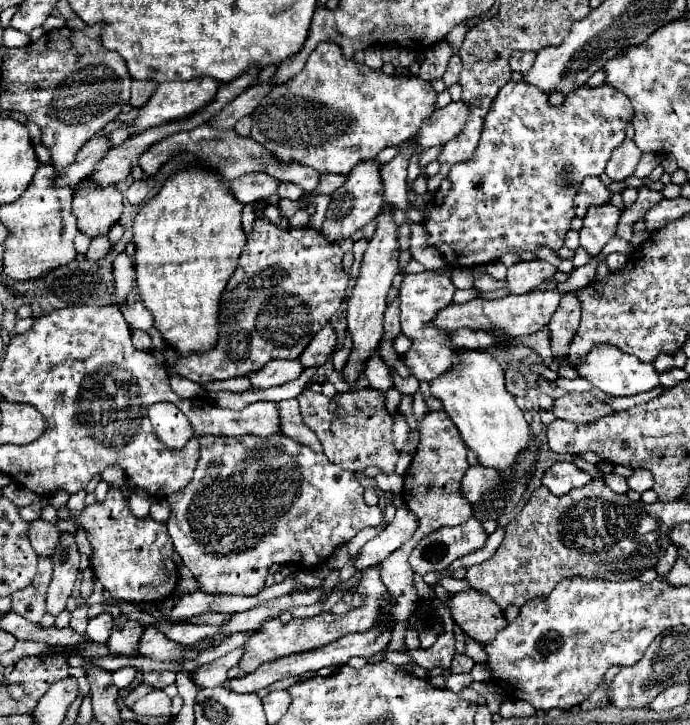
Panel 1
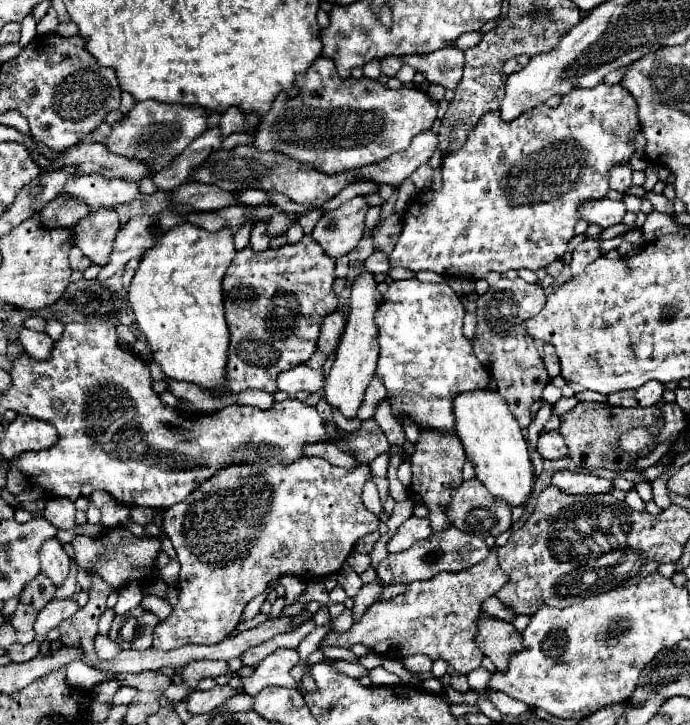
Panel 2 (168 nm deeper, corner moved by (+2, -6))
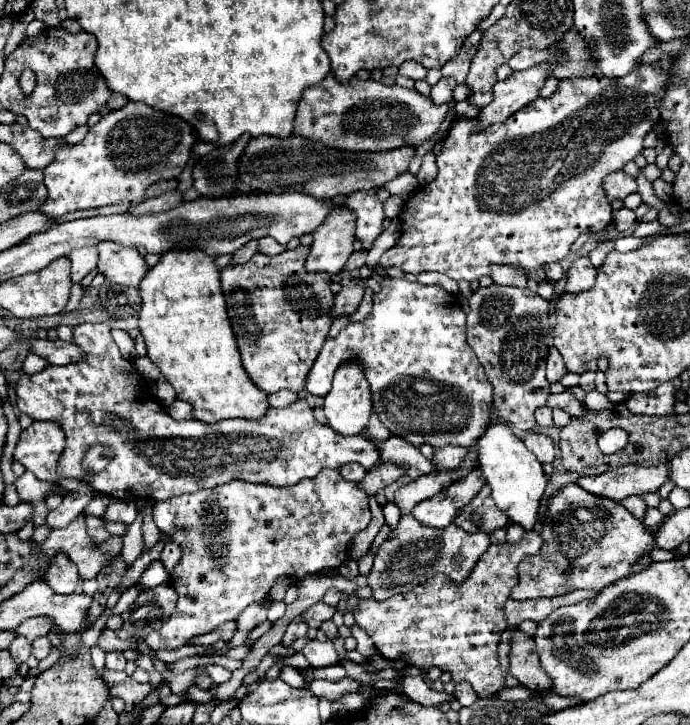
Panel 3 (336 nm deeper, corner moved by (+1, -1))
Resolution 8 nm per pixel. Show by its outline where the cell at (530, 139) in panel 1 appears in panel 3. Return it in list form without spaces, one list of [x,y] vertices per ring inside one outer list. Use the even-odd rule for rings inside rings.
[[[650,63],[650,65],[640,65],[640,69],[636,69],[636,73],[628,73],[626,77],[620,77],[620,81],[608,81],[608,77],[578,77],[578,79],[566,79],[566,81],[560,81],[558,83],[558,89],[556,93],[552,93],[548,99],[542,99],[538,97],[536,101],[532,101],[530,105],[526,105],[524,109],[520,109],[518,113],[514,113],[510,119],[502,121],[502,123],[496,123],[496,125],[490,125],[488,129],[476,133],[472,131],[474,129],[474,121],[458,121],[454,125],[454,129],[450,131],[450,135],[446,137],[446,141],[442,143],[442,151],[438,153],[436,157],[436,163],[438,163],[438,175],[432,183],[420,187],[404,205],[404,211],[400,215],[400,229],[402,229],[402,235],[398,239],[398,243],[388,249],[382,259],[380,259],[380,265],[384,269],[388,267],[398,267],[402,269],[404,273],[412,273],[412,275],[418,275],[422,271],[438,271],[438,273],[444,273],[448,277],[452,277],[454,281],[478,281],[480,277],[484,275],[490,275],[490,265],[496,263],[496,265],[512,265],[512,267],[518,267],[518,269],[524,269],[524,271],[532,271],[532,269],[538,269],[546,263],[560,263],[568,251],[570,251],[570,245],[584,233],[584,231],[590,231],[590,233],[598,233],[602,231],[610,221],[612,221],[612,207],[606,199],[606,193],[602,189],[602,179],[614,171],[620,171],[624,167],[624,163],[632,161],[642,149],[642,141],[646,137],[646,133],[658,123],[660,119],[660,97],[664,95],[666,87],[670,85],[672,73],[670,69],[660,69],[658,63]]]

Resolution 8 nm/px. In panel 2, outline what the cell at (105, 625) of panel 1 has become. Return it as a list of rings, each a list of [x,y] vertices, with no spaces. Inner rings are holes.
[[[97,634],[97,636],[95,636],[95,650],[97,650],[97,656],[99,656],[99,658],[109,660],[109,658],[115,658],[115,654],[119,654],[121,646],[119,646],[117,642],[113,642],[109,636]]]

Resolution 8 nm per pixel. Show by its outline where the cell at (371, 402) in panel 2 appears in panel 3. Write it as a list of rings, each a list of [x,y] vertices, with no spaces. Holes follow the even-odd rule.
[[[372,413],[370,417],[370,423],[368,423],[368,437],[374,441],[374,443],[382,443],[390,437],[388,429],[384,429],[384,425],[380,425],[380,419],[376,413]]]

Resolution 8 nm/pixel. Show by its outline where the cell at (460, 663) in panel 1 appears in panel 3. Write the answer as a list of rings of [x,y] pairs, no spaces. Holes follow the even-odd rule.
[[[462,681],[462,683],[458,683],[456,685],[456,693],[454,693],[454,697],[460,701],[460,705],[464,705],[464,707],[470,707],[478,697],[476,697],[476,691],[466,683],[466,681]]]

